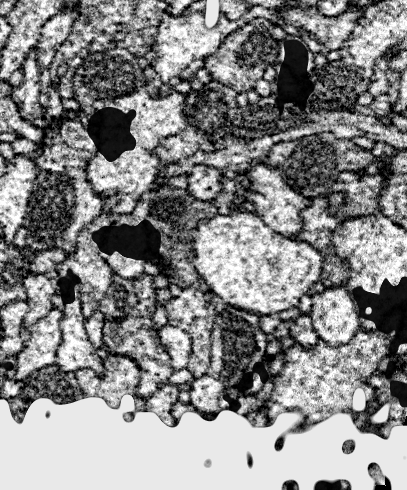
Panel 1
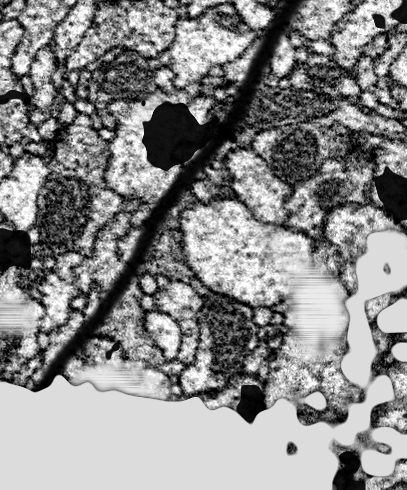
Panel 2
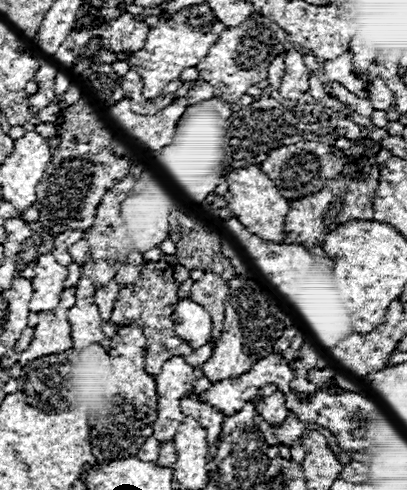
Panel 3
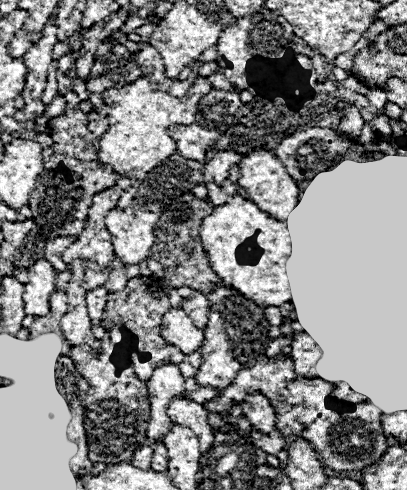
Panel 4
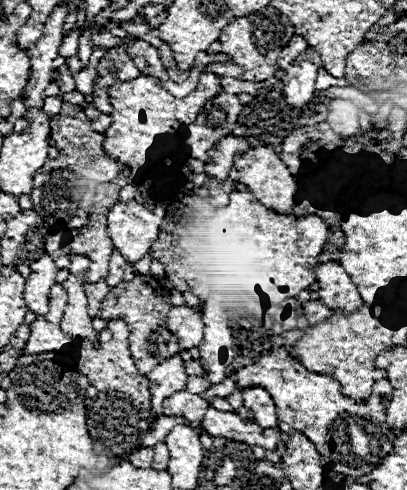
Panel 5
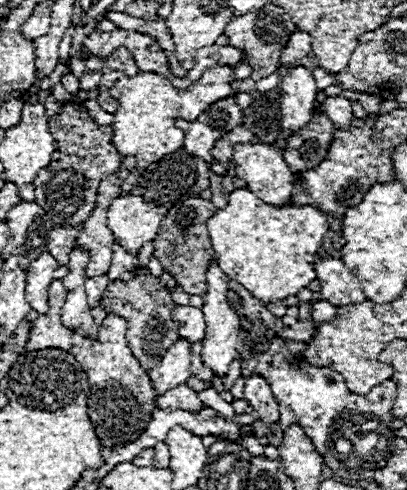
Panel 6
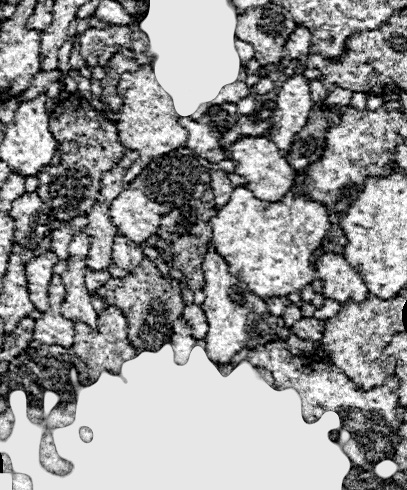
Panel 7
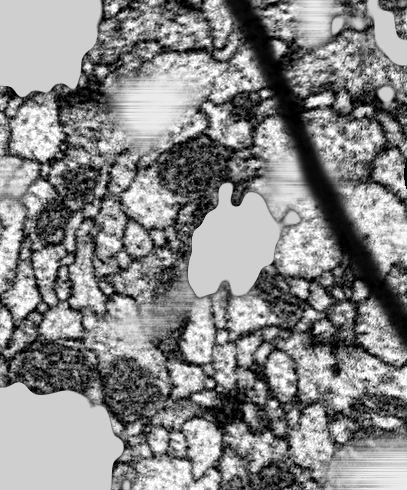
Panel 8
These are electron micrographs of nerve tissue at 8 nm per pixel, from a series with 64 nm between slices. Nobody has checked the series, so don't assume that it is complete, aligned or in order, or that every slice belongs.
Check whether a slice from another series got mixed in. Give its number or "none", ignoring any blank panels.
none

